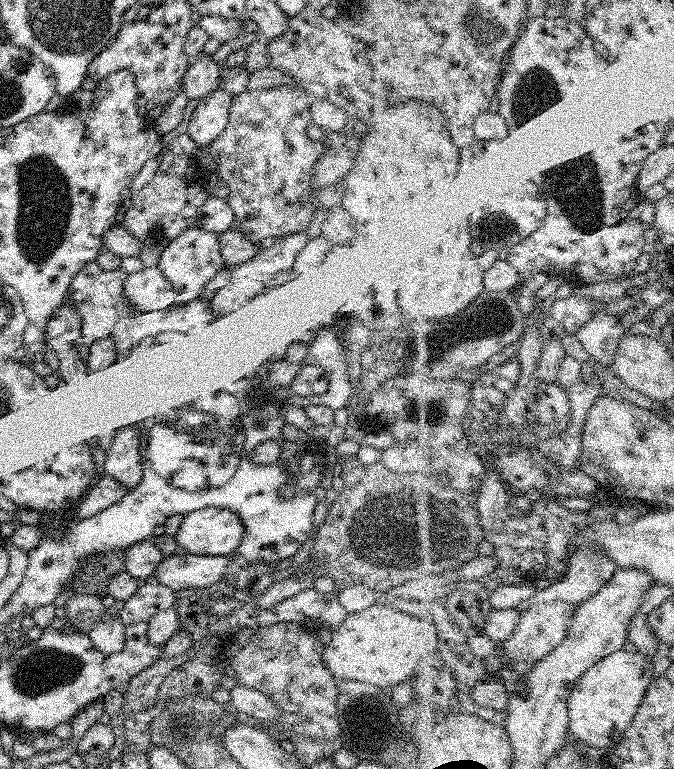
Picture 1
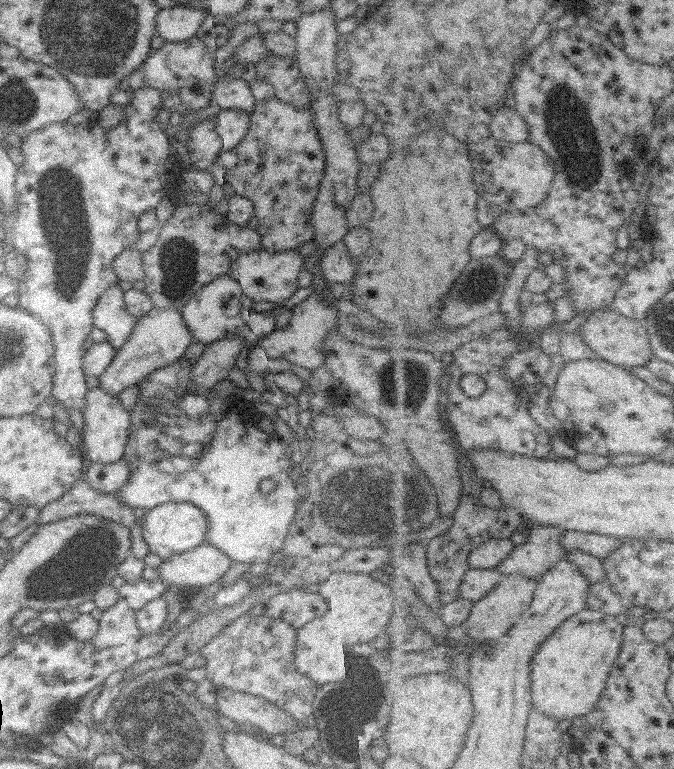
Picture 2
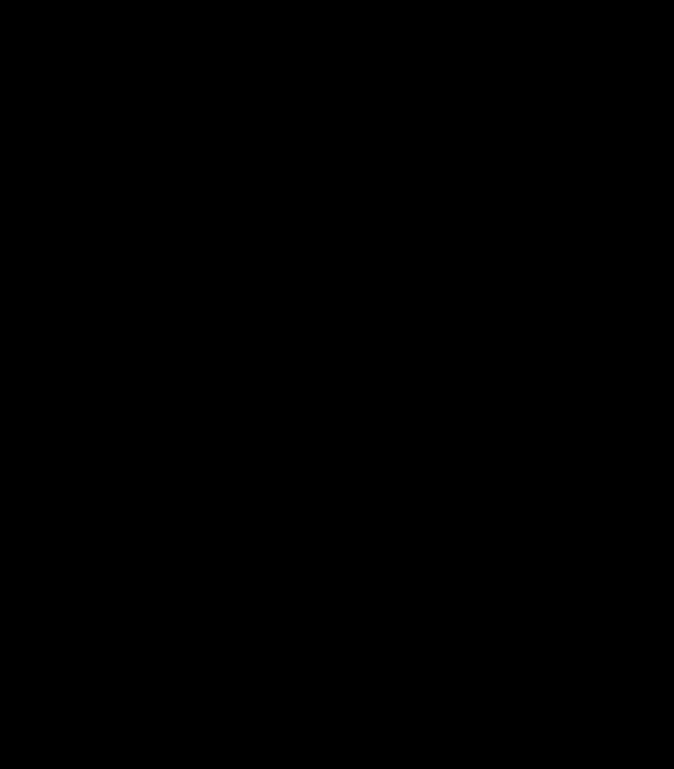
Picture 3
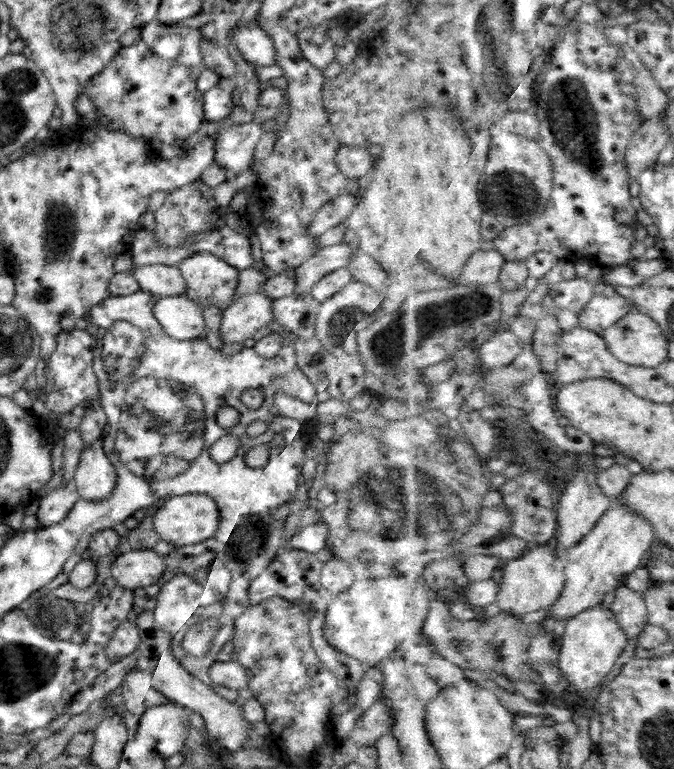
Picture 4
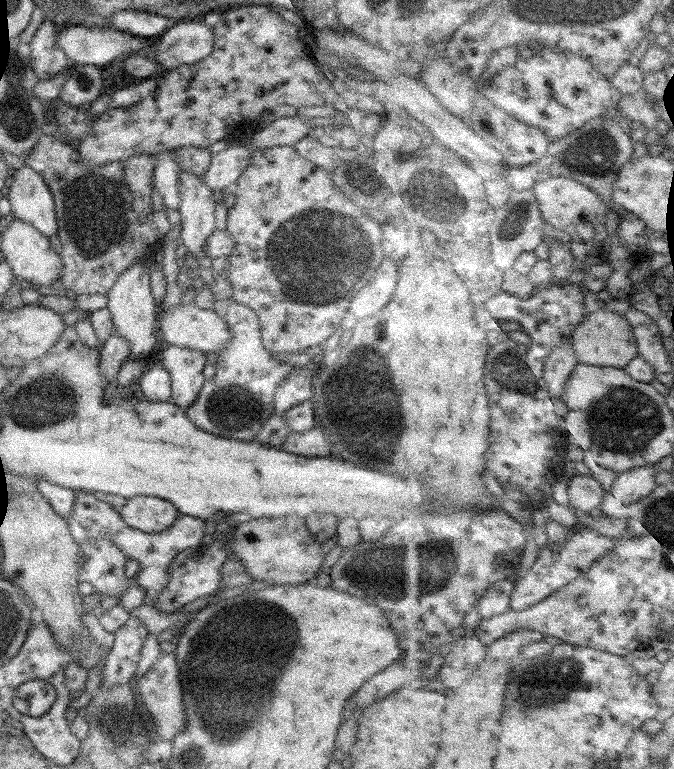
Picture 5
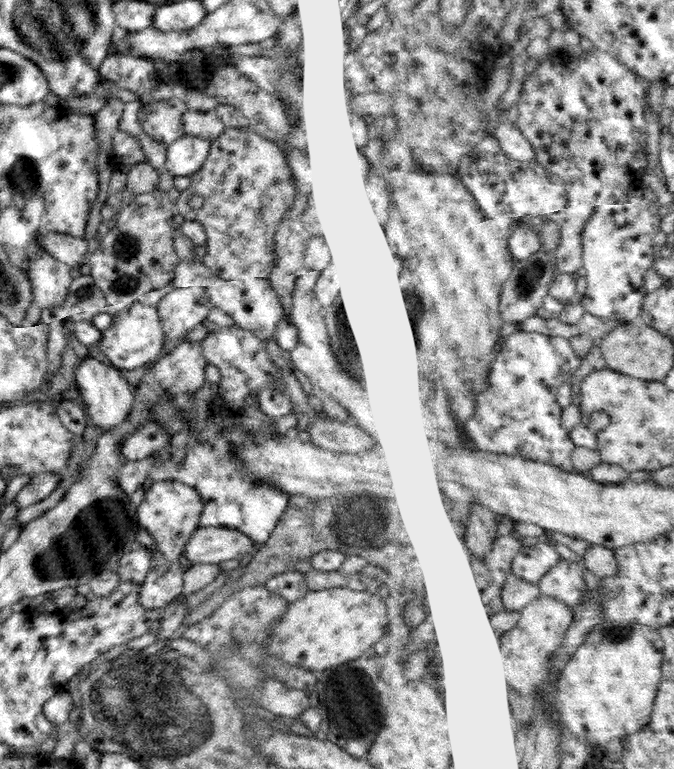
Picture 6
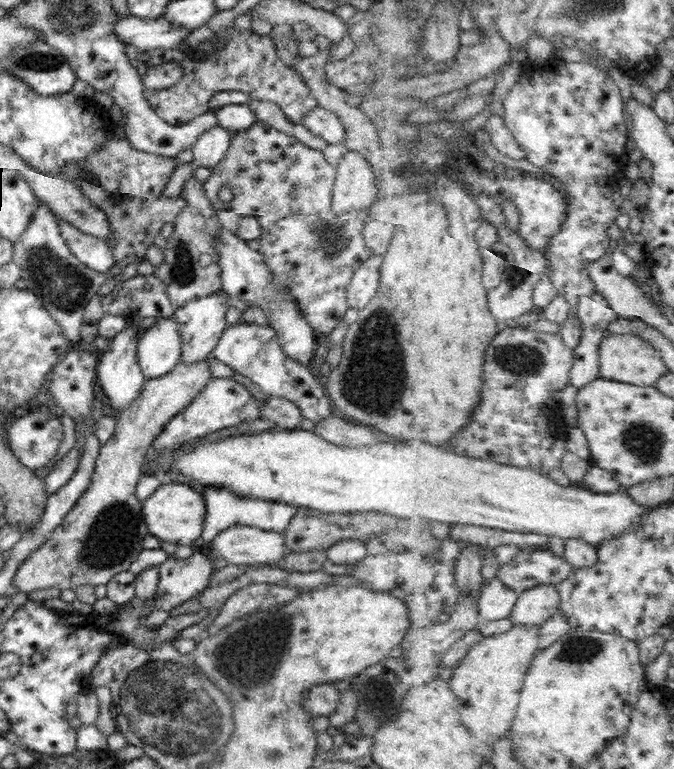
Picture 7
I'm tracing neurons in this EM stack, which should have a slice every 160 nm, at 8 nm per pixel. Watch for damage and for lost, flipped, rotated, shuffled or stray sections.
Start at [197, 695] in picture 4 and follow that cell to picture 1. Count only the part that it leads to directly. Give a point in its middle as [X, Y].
[257, 755]

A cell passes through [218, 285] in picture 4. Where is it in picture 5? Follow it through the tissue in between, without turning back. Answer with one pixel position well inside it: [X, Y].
[185, 367]

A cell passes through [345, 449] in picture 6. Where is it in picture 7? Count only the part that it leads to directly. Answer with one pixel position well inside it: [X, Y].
[333, 430]

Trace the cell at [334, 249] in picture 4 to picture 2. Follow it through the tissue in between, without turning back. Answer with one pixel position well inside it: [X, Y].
[264, 275]

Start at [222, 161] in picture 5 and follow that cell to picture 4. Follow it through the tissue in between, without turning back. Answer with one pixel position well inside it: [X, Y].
[233, 148]

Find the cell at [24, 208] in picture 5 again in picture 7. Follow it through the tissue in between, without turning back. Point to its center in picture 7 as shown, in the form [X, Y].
[95, 255]

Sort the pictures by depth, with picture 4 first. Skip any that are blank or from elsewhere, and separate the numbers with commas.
4, 1, 2, 6, 7, 5

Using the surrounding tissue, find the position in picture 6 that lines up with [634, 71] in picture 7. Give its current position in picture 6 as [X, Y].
[649, 74]

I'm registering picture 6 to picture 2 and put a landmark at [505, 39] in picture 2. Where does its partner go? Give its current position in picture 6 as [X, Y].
[506, 57]

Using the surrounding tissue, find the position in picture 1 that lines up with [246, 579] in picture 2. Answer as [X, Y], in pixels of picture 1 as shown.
[268, 581]

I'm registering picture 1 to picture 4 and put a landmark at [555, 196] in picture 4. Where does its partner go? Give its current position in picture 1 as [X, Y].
[542, 227]

